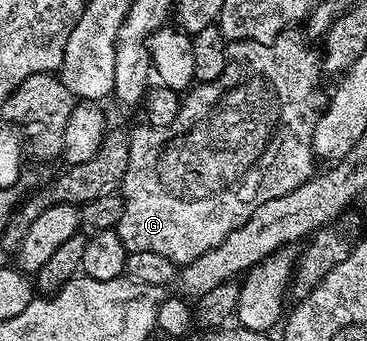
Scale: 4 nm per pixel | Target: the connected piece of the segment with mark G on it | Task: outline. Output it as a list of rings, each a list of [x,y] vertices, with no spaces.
[[[294,33],[283,34],[273,43],[253,43],[247,39],[231,42],[228,47],[224,73],[220,73],[220,77],[216,77],[216,81],[191,86],[185,92],[179,113],[170,125],[167,127],[142,125],[135,131],[129,132],[128,169],[120,184],[122,216],[116,228],[119,237],[124,241],[127,252],[151,250],[152,253],[168,258],[177,265],[191,263],[196,257],[208,253],[208,249],[220,245],[220,241],[224,241],[224,237],[228,237],[228,233],[240,229],[240,225],[244,225],[244,221],[248,221],[248,217],[252,217],[254,210],[260,205],[264,205],[264,201],[272,201],[272,197],[284,197],[284,193],[292,193],[292,189],[296,189],[314,178],[316,156],[312,148],[312,133],[314,132],[314,123],[324,107],[324,95],[322,99],[324,72],[319,52],[314,52],[309,47],[311,44],[301,34],[299,34],[300,36],[290,34]]]

